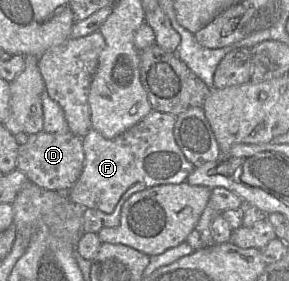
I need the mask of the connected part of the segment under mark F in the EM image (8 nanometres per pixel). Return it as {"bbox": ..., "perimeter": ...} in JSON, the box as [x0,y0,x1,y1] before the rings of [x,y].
{"bbox":[68,110,196,214],"perimeter":[[[153,110],[138,124],[112,139],[106,139],[98,131],[90,129],[83,137],[84,169],[78,181],[68,190],[69,199],[84,208],[97,209],[110,214],[124,193],[137,183],[143,183],[147,188],[152,188],[186,182],[196,167],[187,160],[175,140],[175,123],[176,116]]]}

